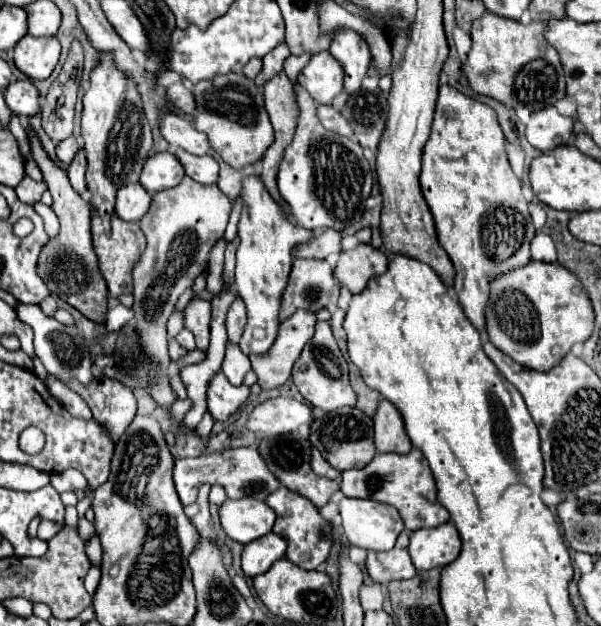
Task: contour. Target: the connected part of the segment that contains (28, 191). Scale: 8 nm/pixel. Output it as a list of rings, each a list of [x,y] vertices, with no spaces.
[[[26,176],[26,178],[16,186],[18,198],[20,198],[22,202],[26,202],[26,204],[36,204],[36,202],[40,202],[40,198],[42,198],[44,192],[46,192],[46,182],[44,182],[44,180],[42,180],[42,182],[36,182],[36,180],[32,180],[30,176]]]

